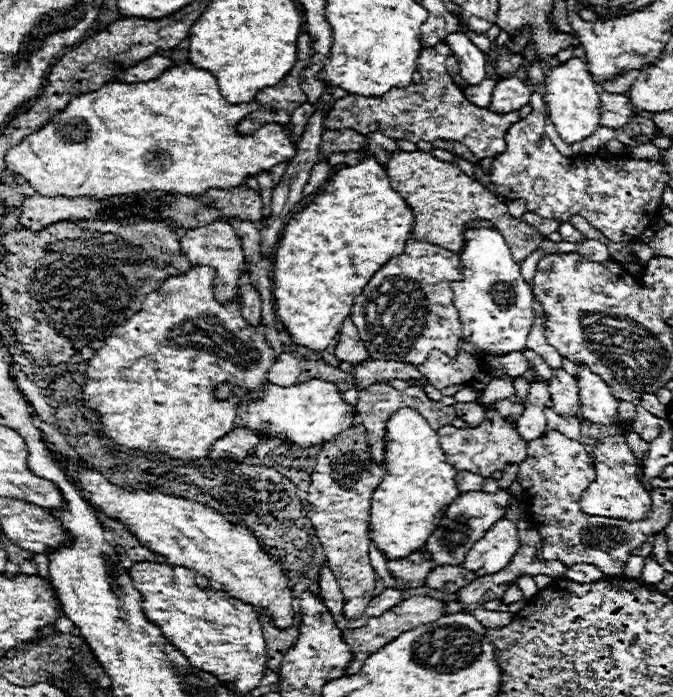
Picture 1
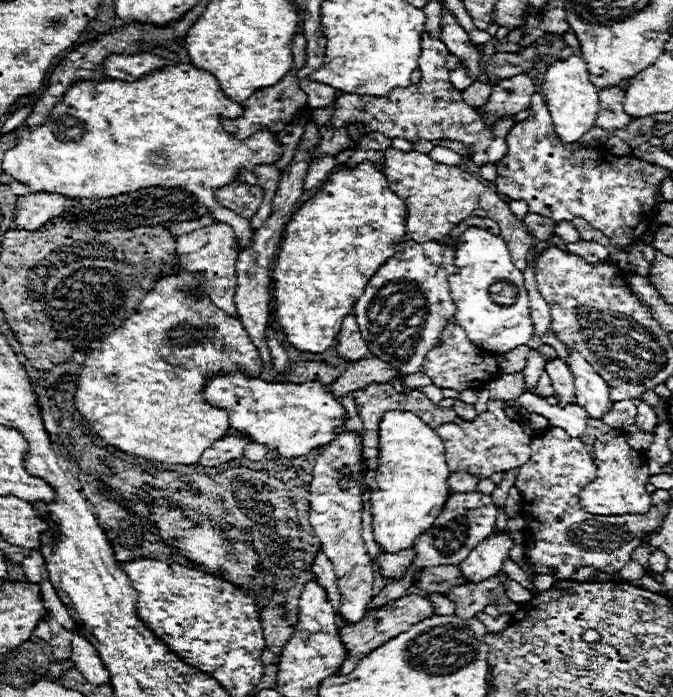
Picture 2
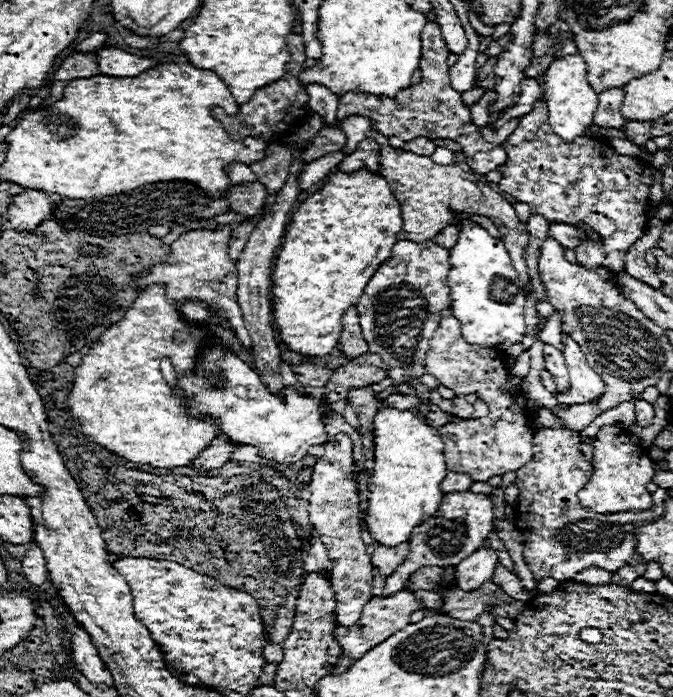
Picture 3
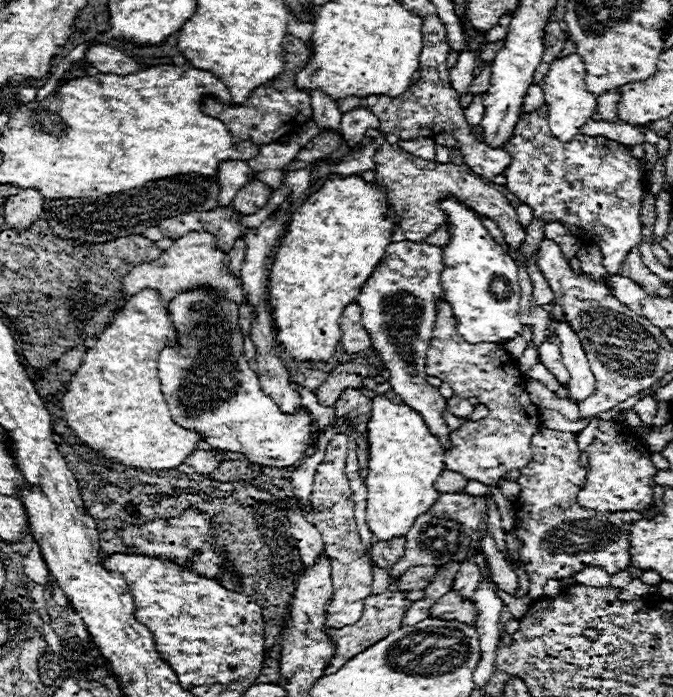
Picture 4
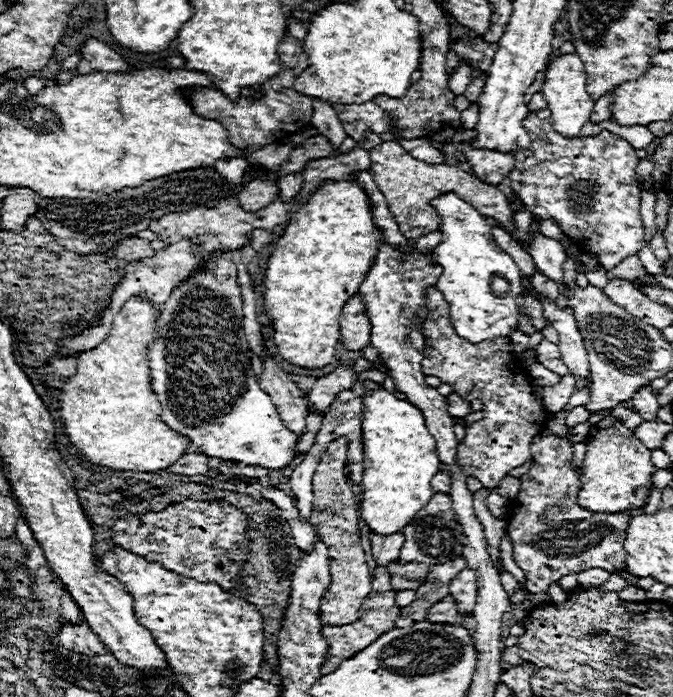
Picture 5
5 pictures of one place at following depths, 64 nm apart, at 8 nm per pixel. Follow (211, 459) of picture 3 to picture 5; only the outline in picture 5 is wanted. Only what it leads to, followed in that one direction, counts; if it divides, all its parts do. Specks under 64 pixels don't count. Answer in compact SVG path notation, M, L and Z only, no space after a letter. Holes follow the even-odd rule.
M192 452L192 454L178 458L178 462L170 464L166 470L172 474L180 474L180 476L196 476L196 474L206 474L208 468L210 468L210 458L198 456L196 452Z

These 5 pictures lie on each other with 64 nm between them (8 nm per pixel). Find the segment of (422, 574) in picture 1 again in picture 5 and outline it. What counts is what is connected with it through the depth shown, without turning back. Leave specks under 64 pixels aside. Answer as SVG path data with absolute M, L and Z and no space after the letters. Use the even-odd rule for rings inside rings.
M370 532L370 542L372 542L372 556L380 566L386 566L394 560L398 560L400 548L404 544L404 536L400 532L382 536L376 532Z

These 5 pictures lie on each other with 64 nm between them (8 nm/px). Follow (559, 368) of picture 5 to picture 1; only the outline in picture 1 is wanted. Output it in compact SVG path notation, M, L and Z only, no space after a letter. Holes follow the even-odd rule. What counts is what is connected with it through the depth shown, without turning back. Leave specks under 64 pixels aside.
M564 368L552 370L550 394L552 394L554 410L560 416L578 416L580 420L584 420L580 402L578 402L578 382Z

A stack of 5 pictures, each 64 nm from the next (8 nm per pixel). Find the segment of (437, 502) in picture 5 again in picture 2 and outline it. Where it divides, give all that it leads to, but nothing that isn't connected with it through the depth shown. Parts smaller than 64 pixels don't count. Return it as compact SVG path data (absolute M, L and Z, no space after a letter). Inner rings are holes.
M468 492L468 494L450 494L450 498L446 500L446 504L442 506L440 516L434 520L432 528L424 534L420 534L414 542L414 560L410 564L410 568L402 574L402 578L398 580L390 580L384 590L372 598L368 608L378 608L384 602L396 600L398 596L404 596L406 590L412 586L412 574L420 568L426 566L440 566L440 564L452 564L458 566L462 560L466 560L466 556L484 540L494 532L494 522L496 522L496 514L498 508L492 502L492 496L488 494L480 494L480 492Z

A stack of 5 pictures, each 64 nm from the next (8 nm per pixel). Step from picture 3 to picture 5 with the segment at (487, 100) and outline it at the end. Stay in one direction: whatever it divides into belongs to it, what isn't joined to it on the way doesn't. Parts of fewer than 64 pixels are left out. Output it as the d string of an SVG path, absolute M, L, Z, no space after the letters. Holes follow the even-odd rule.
M472 104L468 110L464 110L462 114L460 114L460 122L462 122L462 128L474 128L474 124L476 124L476 118L478 116L478 106L476 104Z

